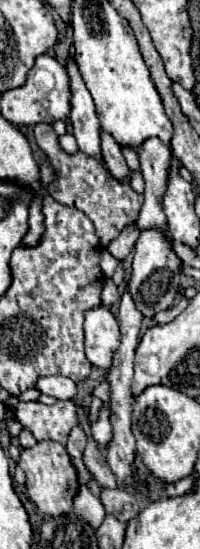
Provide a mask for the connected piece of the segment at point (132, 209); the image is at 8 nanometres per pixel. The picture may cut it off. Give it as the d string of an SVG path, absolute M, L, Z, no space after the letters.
M49 123L35 125L35 139L41 151L47 155L49 165L55 173L55 179L47 185L49 195L57 203L83 211L93 221L103 247L107 247L109 241L121 233L123 227L133 225L137 221L137 215L143 203L143 193L135 193L129 183L115 179L101 159L93 159L91 155L85 155L83 151L77 151L73 155L65 153L59 145L57 133L53 131Z

